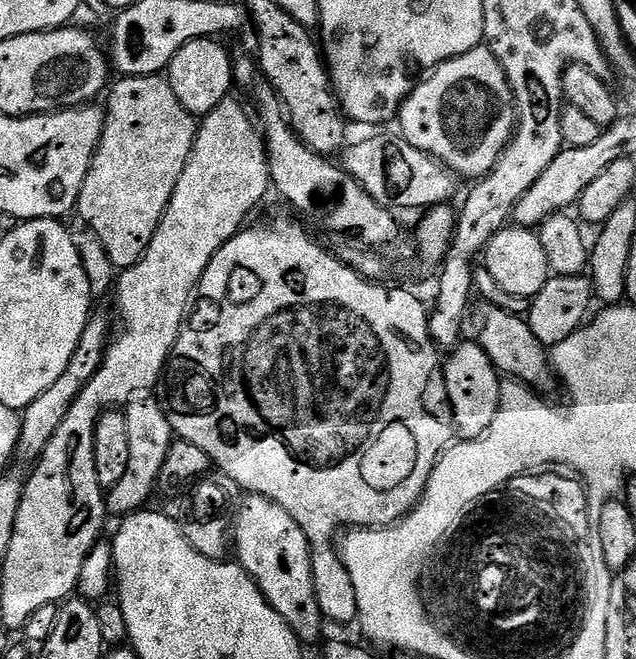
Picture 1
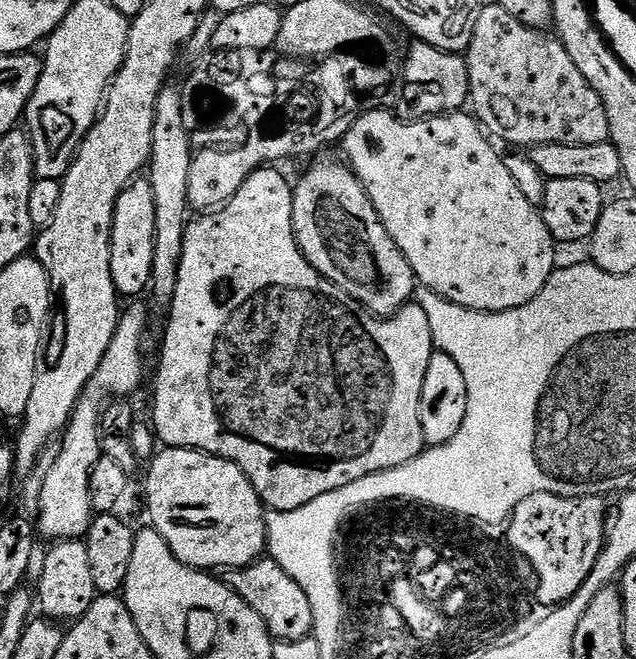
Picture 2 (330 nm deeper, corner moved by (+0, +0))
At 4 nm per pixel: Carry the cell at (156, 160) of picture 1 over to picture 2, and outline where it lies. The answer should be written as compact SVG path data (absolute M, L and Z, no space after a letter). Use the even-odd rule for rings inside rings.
M137 178L118 194L112 219L110 274L121 297L140 298L149 291L154 266L154 194L147 179Z

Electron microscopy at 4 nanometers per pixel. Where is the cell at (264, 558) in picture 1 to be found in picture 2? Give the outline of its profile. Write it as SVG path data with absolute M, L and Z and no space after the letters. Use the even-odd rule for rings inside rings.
M165 447L148 468L148 516L151 527L170 546L183 564L201 570L231 570L245 568L261 559L268 547L268 521L264 503L254 490L250 478L234 462L217 456L207 456L195 448Z

